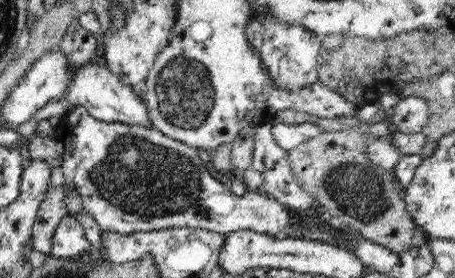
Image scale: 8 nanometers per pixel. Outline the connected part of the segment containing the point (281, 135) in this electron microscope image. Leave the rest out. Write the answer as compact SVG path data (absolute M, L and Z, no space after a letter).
M281 121L271 123L271 133L275 141L287 151L317 137L322 131L320 126L307 121L301 122L301 124L288 124Z

